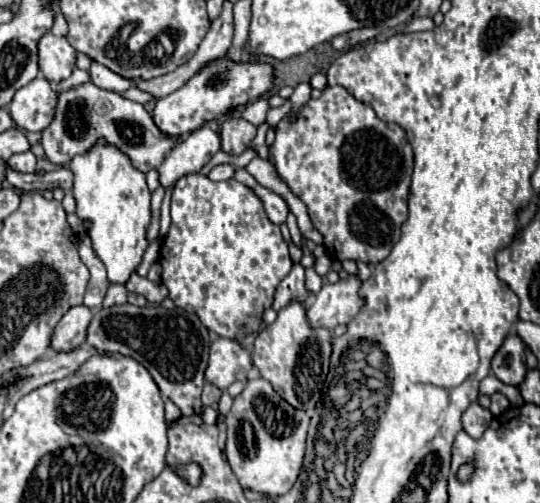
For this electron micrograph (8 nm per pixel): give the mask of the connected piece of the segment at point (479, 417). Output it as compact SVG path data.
M474 401L474 403L464 411L464 415L462 415L464 431L466 431L470 437L474 437L474 439L478 439L480 435L484 435L484 431L486 431L488 425L490 425L490 421L492 421L492 413L490 413L488 409L480 407L478 401Z

